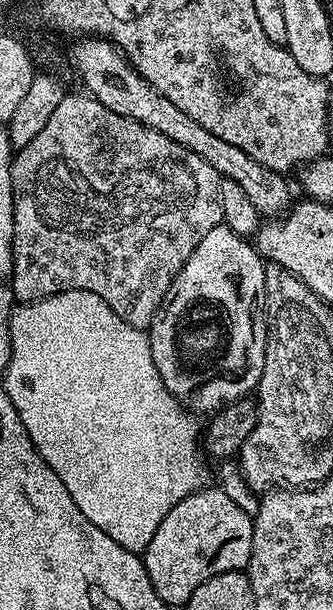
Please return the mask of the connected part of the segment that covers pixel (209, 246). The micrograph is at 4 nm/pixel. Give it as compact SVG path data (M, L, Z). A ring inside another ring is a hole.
M223 225L215 227L210 229L210 233L206 233L206 237L202 237L202 241L198 241L198 249L194 249L194 253L190 253L190 261L186 261L186 265L178 273L178 277L174 277L174 281L162 301L162 305L157 309L156 316L152 319L152 326L147 332L150 349L154 357L154 365L162 377L165 389L183 407L188 408L189 411L193 413L201 413L200 411L215 413L234 401L249 398L259 388L260 378L264 372L264 354L268 344L268 321L266 318L266 307L262 302L264 298L265 266L265 260L260 252L256 250L255 246L245 236L234 233L229 227Z

